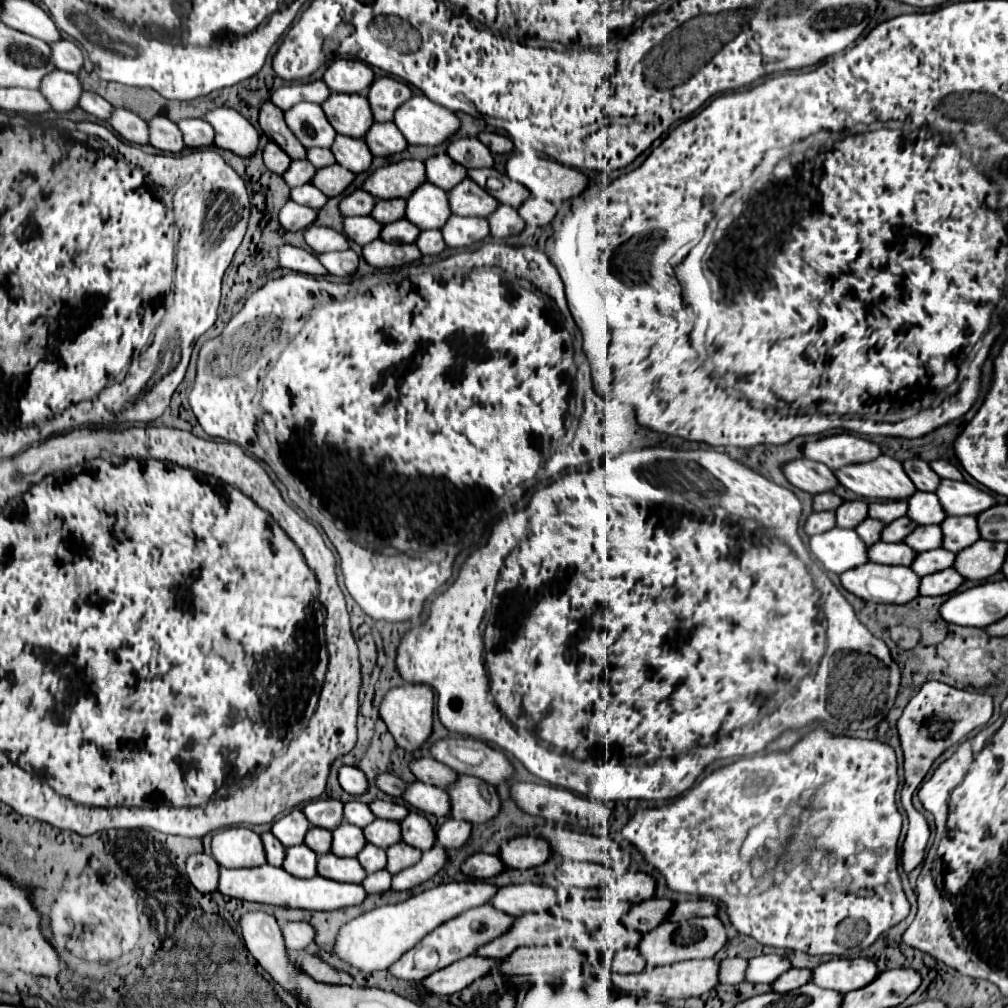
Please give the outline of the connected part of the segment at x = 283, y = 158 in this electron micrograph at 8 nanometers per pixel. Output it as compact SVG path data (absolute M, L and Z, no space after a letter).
M268 142L264 146L264 166L276 174L284 174L284 170L290 166L290 158L284 150L280 150L280 146L276 146L274 142Z

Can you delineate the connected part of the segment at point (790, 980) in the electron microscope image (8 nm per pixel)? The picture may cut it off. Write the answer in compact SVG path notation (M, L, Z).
M790 968L790 970L786 970L782 976L778 976L778 978L770 984L770 988L772 988L774 992L788 992L788 990L794 990L796 986L800 986L800 984L810 982L808 976L810 976L810 970Z

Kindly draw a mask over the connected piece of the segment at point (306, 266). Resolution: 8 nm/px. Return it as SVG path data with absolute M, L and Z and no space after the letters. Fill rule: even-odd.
M282 244L278 248L278 264L280 264L280 268L288 268L294 272L304 272L304 274L312 274L312 276L326 274L326 268L318 262L318 258L312 252L290 246L290 244Z

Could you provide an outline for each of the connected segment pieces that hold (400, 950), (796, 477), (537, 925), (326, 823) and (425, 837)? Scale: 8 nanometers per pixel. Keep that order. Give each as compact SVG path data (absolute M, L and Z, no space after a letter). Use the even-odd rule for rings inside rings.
M450 882L450 884L440 884L430 890L424 890L416 896L410 896L404 902L368 910L356 916L354 920L346 922L338 930L334 954L364 974L386 970L392 962L396 962L406 950L410 950L420 938L424 938L436 926L440 926L448 918L462 914L464 910L490 902L494 894L496 894L496 886L486 882Z
M808 458L788 462L788 466L784 466L784 476L792 486L810 494L832 490L838 484L834 472L828 466Z
M524 914L514 918L508 932L504 932L500 938L480 946L480 950L476 950L476 956L502 960L504 954L512 954L512 950L516 950L518 946L544 946L548 942L554 942L552 938L556 934L560 938L560 920L556 920L554 916Z
M312 800L304 806L304 814L312 826L326 830L336 828L342 822L342 802L340 800Z
M410 812L400 822L400 828L402 828L402 840L418 850L428 850L430 846L436 844L434 830L420 812Z

